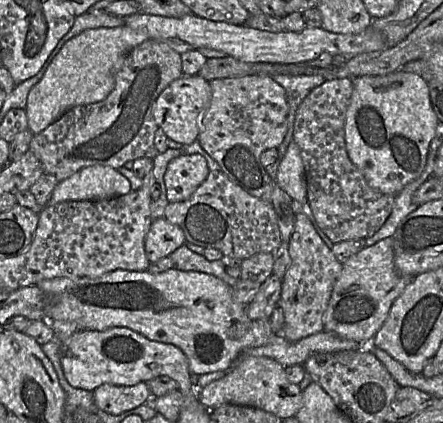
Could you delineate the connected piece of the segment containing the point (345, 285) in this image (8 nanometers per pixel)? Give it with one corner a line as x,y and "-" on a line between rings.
393,237
364,247
342,265
324,314
324,331
361,345
372,343
393,302
413,277
399,274
394,265

